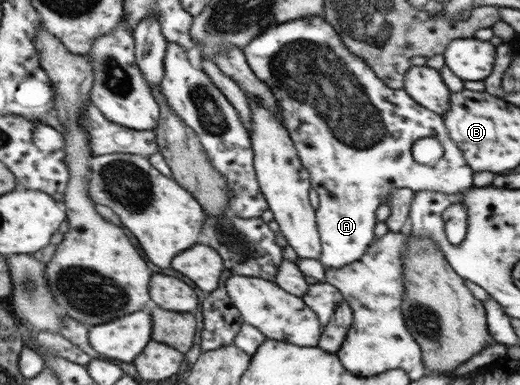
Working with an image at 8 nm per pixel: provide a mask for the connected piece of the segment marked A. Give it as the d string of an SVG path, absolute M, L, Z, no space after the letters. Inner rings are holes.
M305 17L282 22L281 24L265 29L258 37L255 37L245 48L242 49L246 56L247 64L256 74L256 77L271 90L271 95L275 97L277 106L282 112L284 127L288 130L291 140L297 149L301 164L308 170L310 176L310 186L318 195L319 207L316 209L317 230L320 234L321 256L320 261L325 269L340 269L358 261L366 253L367 247L374 240L374 228L376 225L375 212L377 208L388 200L390 192L394 188L408 188L413 192L430 190L431 192L442 192L443 194L457 194L465 192L473 185L473 172L467 166L461 150L457 148L455 142L448 135L447 127L444 125L443 117L418 102L415 102L405 90L394 90L388 88L384 82L371 70L360 56L353 54L348 48L343 46L343 41L337 31L324 19L324 17ZM420 138L434 138L443 147L443 156L434 165L426 165L417 162L412 155L412 146Z

